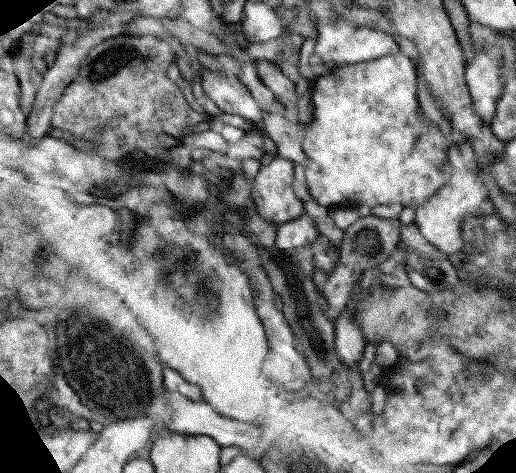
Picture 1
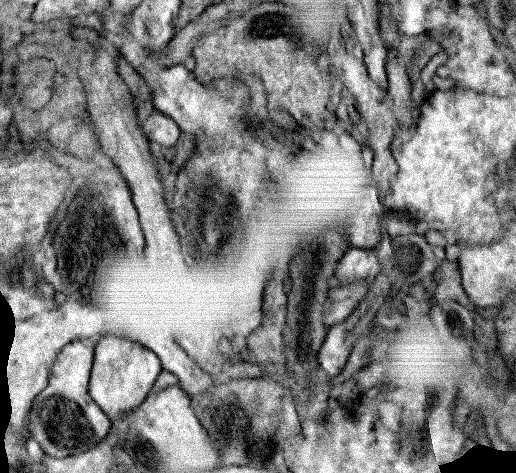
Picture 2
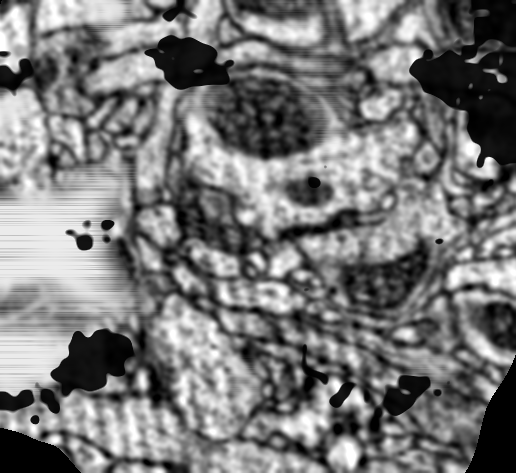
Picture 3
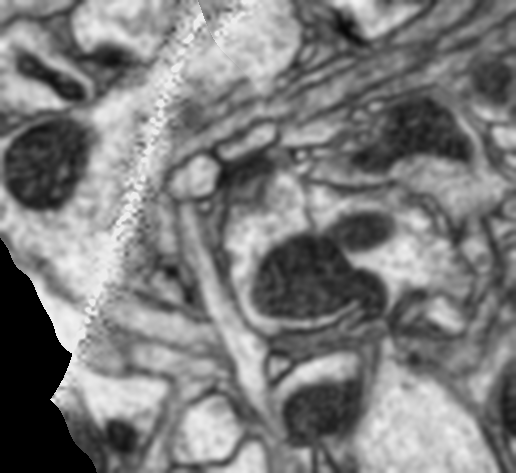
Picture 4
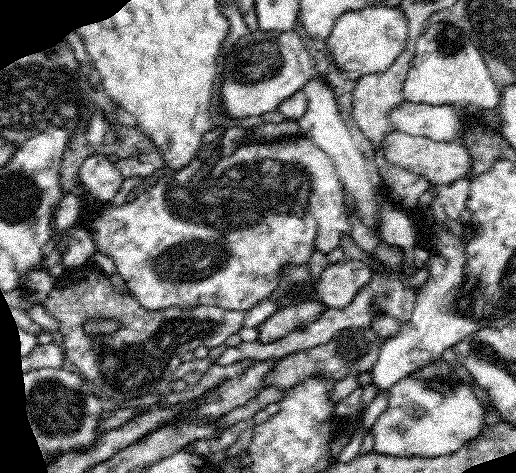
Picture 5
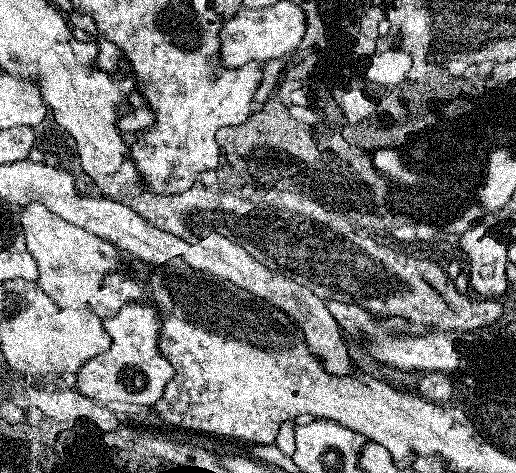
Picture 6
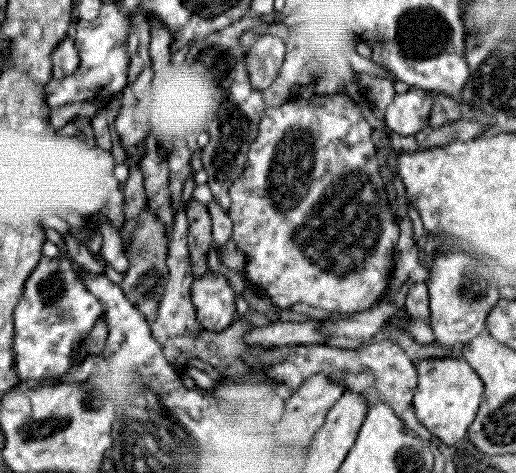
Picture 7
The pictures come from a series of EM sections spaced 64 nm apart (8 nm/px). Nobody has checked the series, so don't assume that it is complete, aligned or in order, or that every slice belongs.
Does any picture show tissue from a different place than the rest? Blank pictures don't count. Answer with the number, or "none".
6

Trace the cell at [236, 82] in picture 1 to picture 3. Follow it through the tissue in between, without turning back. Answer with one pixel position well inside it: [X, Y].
[272, 298]

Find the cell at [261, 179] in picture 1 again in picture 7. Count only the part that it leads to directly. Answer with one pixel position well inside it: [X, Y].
[199, 221]

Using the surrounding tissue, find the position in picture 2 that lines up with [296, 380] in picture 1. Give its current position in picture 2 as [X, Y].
[271, 364]

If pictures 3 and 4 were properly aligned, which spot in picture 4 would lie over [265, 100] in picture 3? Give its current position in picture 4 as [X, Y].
[311, 295]

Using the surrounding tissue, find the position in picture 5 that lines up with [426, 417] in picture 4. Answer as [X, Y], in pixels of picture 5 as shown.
[157, 86]

